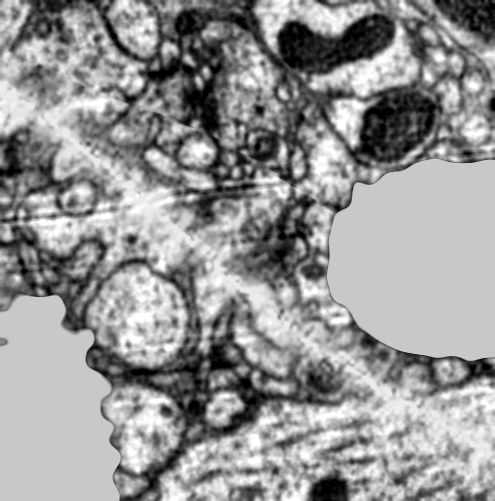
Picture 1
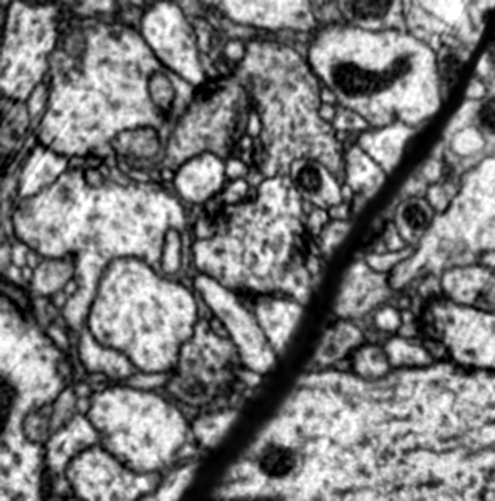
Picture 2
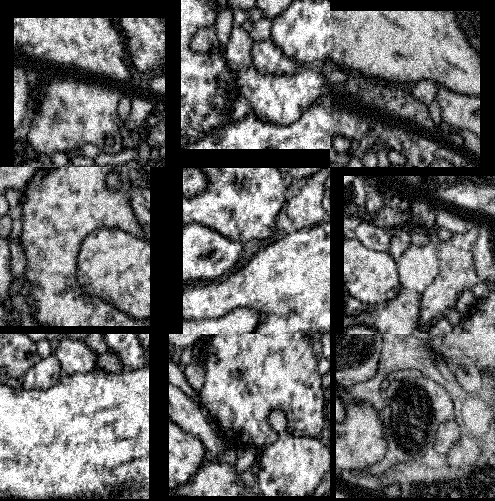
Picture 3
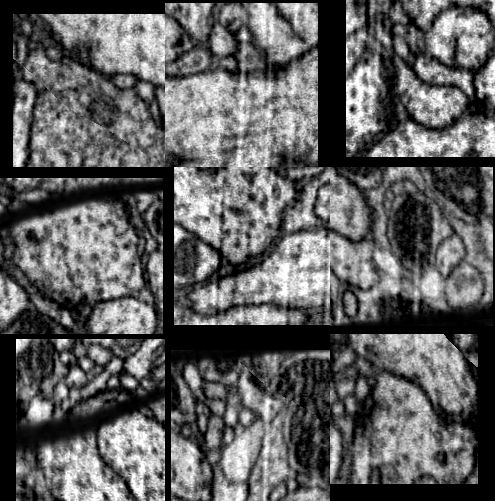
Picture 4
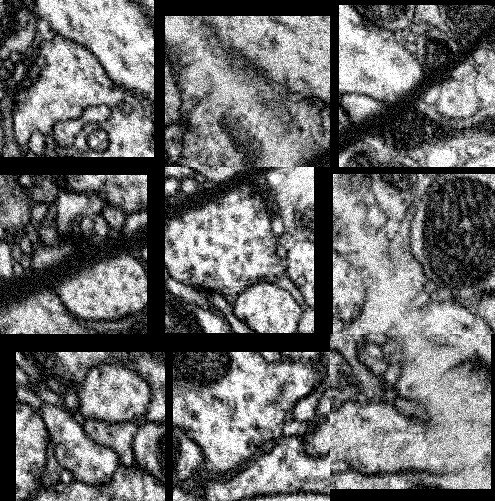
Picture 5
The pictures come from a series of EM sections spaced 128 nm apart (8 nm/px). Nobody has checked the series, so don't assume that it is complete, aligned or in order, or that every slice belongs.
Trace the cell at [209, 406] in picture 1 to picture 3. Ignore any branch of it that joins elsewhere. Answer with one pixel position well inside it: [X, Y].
[197, 254]

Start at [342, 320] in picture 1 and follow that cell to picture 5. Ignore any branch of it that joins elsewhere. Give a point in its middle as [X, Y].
[338, 287]

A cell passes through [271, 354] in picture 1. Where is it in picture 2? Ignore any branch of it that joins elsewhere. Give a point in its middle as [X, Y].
[237, 314]

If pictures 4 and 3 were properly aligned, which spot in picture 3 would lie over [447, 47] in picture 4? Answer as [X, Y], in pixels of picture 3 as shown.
[293, 33]

